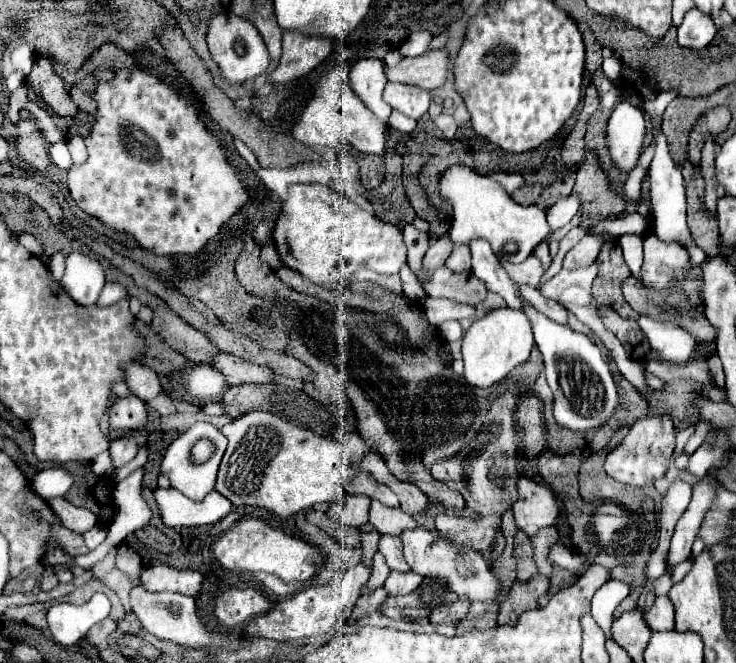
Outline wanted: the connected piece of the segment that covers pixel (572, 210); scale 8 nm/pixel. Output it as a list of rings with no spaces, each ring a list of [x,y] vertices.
[[[571,194],[567,198],[557,200],[549,210],[547,210],[547,222],[551,226],[551,230],[559,230],[563,224],[571,222],[571,218],[577,214],[579,210],[579,200]]]

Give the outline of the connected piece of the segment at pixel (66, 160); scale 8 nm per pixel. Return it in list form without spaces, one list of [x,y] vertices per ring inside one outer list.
[[[49,142],[47,144],[47,154],[51,158],[51,162],[55,166],[59,166],[61,170],[69,170],[71,168],[71,158],[69,158],[69,150],[63,142]]]

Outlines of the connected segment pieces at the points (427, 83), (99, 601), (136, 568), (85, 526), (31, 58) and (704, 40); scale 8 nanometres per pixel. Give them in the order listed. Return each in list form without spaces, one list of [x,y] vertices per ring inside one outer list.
[[[439,48],[415,58],[403,58],[395,68],[385,68],[385,74],[391,82],[413,84],[425,90],[439,88],[447,82],[449,52]]]
[[[103,592],[91,596],[85,606],[73,604],[53,604],[47,610],[47,626],[55,640],[63,646],[73,646],[87,630],[109,616],[111,602]]]
[[[119,544],[117,546],[117,558],[115,558],[115,566],[129,578],[131,586],[141,584],[141,572],[143,572],[143,562],[139,552],[135,550],[135,546],[131,544]]]
[[[51,498],[49,506],[57,512],[57,516],[61,518],[65,528],[71,528],[73,532],[85,534],[89,532],[93,526],[97,526],[97,516],[87,510],[87,508],[79,508],[73,506],[71,502],[67,502],[65,498]]]
[[[23,44],[17,50],[11,52],[11,59],[16,69],[20,70],[25,77],[31,72],[35,61],[35,54],[30,44]]]
[[[697,8],[689,10],[683,18],[683,24],[677,28],[679,34],[679,44],[687,46],[691,50],[701,50],[705,48],[713,38],[715,38],[715,24],[709,16],[701,14]]]

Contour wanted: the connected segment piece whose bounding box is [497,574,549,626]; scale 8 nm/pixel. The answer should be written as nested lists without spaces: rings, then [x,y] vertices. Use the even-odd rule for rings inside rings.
[[[537,574],[527,582],[515,580],[509,596],[499,604],[499,626],[509,626],[519,620],[519,616],[527,610],[537,608],[537,600],[549,590],[549,578]]]

